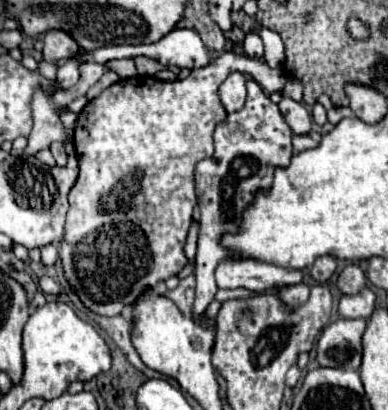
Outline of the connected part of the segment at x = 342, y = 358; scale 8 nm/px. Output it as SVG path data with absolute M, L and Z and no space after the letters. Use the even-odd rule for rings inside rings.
M338 319L330 323L318 341L318 363L322 367L358 369L366 325L366 319Z

